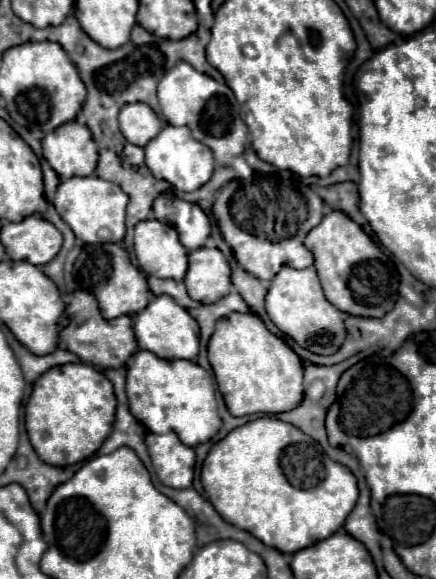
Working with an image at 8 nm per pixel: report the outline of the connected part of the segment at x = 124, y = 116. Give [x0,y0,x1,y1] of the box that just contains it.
[120,102,162,146]

